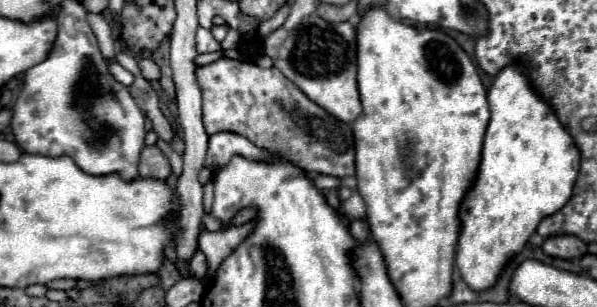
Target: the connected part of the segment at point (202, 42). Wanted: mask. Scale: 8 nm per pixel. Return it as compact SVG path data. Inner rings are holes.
M197 28L197 52L199 54L205 54L205 52L213 52L213 50L219 50L219 42L213 38L211 30L207 28Z

